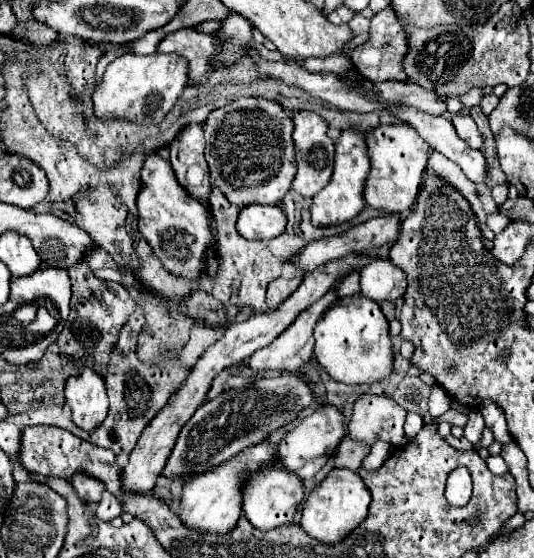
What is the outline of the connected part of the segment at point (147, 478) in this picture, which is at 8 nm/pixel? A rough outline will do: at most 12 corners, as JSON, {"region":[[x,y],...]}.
{"region":[[370,256],[306,272],[276,310],[234,322],[192,366],[120,472],[148,494],[218,372],[250,358]]}

